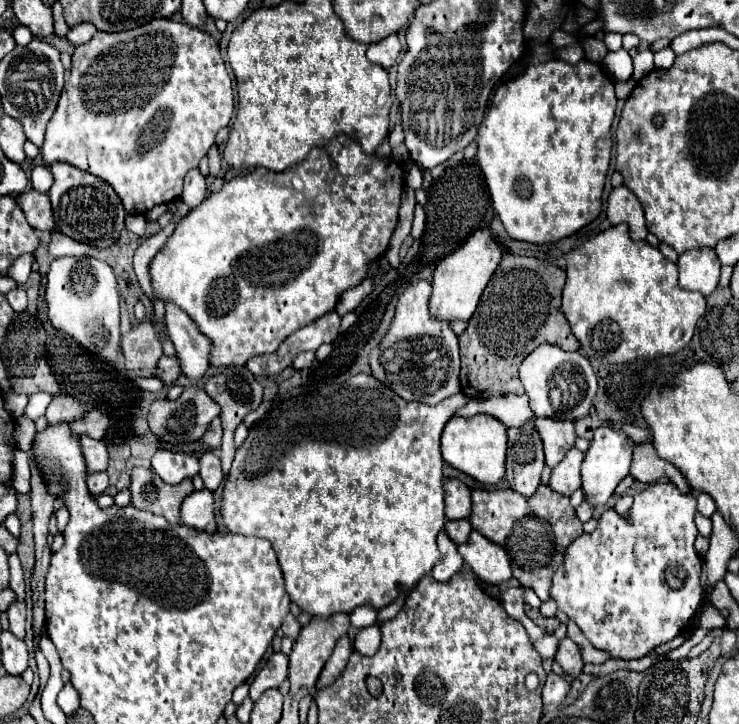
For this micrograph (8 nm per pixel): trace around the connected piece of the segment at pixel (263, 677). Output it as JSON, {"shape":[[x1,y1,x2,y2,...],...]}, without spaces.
{"shape":[[272,654,266,666,258,672,254,682,250,684,250,698,258,700,264,690,268,688,278,688,282,680,288,676,288,656,286,654]]}

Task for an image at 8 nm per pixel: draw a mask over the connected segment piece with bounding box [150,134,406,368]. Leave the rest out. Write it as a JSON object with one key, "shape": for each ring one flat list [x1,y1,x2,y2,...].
{"shape":[[338,134,326,146,312,148,310,154,300,164,294,164,286,172,270,172,264,168,254,168,252,172,248,172,244,176,238,176,238,178,224,182,222,190,210,192,210,196,200,206,190,210,188,216,184,216,176,224,174,234,166,240,164,248,156,254,156,258,150,264,154,296,172,300,196,322,198,330,212,344,210,366,216,366,216,368,220,368,220,366,244,366,254,356,272,354,286,340,286,336,290,336,298,328,318,320,318,316,324,316,328,310,334,310,342,292,362,284,362,280,368,276,370,262,378,260,388,248,388,242,390,242,394,228,398,224,398,208,400,208,400,198,404,194,404,188,406,188,406,170,404,170,402,160,396,160,392,156,380,158,376,154,366,154,360,148,358,140,348,136,348,134]]}

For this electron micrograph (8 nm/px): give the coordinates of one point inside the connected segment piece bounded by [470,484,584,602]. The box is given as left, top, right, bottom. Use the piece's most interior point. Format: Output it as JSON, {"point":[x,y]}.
{"point":[535,531]}

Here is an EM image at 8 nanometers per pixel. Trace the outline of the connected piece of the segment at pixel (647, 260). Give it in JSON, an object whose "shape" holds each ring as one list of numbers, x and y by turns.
{"shape":[[624,224,600,232,586,244,566,254,566,286,562,294,562,310,570,322,572,334,580,340,588,358,602,358,612,364,632,362,636,358,670,356,682,350,694,334,700,316,706,310,706,300,700,292,690,292,678,284,678,266,662,256,646,240,634,242]]}

